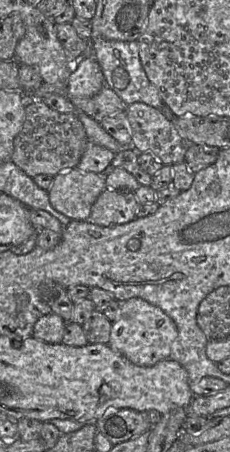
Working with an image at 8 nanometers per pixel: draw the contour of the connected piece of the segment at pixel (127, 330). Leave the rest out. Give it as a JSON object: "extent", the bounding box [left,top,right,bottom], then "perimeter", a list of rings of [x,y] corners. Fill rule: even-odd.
{"extent":[109,297,177,367],"perimeter":[[[134,297],[121,302],[118,319],[112,322],[109,346],[133,364],[150,367],[170,357],[171,345],[177,337],[175,322],[162,309]]]}

